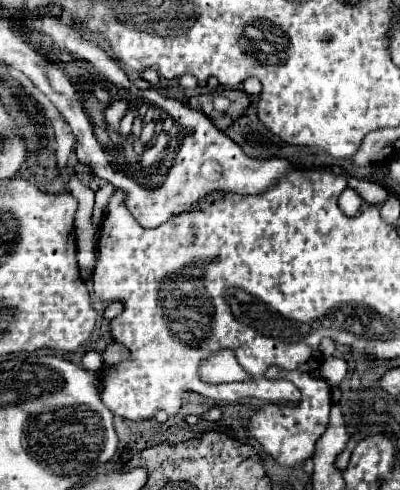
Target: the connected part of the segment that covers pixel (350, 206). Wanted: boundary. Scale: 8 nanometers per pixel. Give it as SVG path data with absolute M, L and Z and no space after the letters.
M346 189L338 198L338 204L344 215L356 217L360 213L360 205L362 205L362 197L354 191L354 189Z

